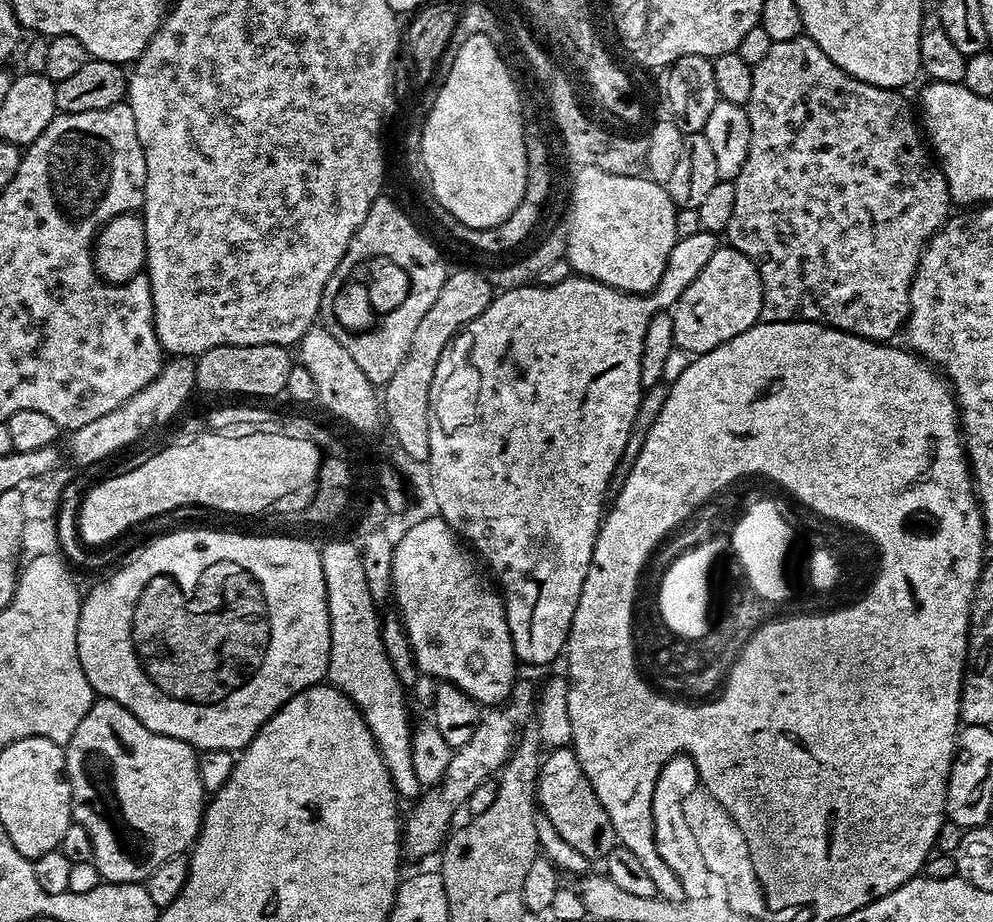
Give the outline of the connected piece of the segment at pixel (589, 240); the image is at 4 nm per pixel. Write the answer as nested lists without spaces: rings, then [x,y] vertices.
[[[581,167],[576,176],[576,181],[572,184],[572,217],[566,220],[568,225],[568,250],[566,259],[572,265],[572,271],[577,276],[587,276],[590,280],[597,280],[611,288],[617,288],[619,292],[635,292],[637,294],[647,294],[655,290],[662,274],[666,270],[666,262],[670,258],[670,250],[677,242],[676,234],[676,213],[678,211],[672,199],[668,197],[668,189],[665,185],[656,184],[653,180],[644,176],[619,176],[610,174],[606,170],[597,168]]]

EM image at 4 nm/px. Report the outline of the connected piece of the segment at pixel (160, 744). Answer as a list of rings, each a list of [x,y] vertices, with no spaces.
[[[100,698],[96,701],[89,703],[86,711],[84,712],[84,717],[82,722],[78,722],[78,730],[74,730],[74,734],[69,738],[66,745],[66,751],[64,754],[64,766],[66,769],[66,775],[68,778],[68,785],[72,788],[72,819],[77,824],[86,826],[86,834],[90,834],[90,842],[94,846],[94,854],[92,855],[93,861],[95,863],[96,869],[100,871],[101,877],[109,884],[138,884],[147,881],[150,874],[154,874],[154,870],[158,870],[158,866],[162,866],[162,862],[166,862],[170,858],[175,856],[184,856],[185,853],[191,849],[192,845],[196,842],[196,836],[200,833],[200,824],[204,821],[204,809],[206,807],[206,793],[204,787],[202,786],[202,778],[198,774],[198,762],[196,761],[198,752],[197,749],[193,748],[191,744],[182,742],[178,738],[170,738],[169,736],[163,736],[158,734],[154,730],[150,730],[146,726],[142,726],[142,722],[138,722],[138,718],[134,718],[134,714],[130,714],[130,710],[126,710],[120,705],[116,700],[110,700],[107,698]]]

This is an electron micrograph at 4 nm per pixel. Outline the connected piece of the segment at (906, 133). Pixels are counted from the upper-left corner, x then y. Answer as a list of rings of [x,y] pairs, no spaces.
[[[806,34],[795,36],[786,42],[773,42],[770,54],[766,54],[762,62],[754,65],[752,73],[754,86],[750,89],[750,98],[746,105],[750,118],[750,154],[746,154],[746,162],[734,181],[734,214],[730,214],[726,239],[731,247],[736,248],[743,256],[748,256],[758,270],[764,291],[760,320],[766,324],[805,320],[822,324],[826,328],[837,328],[867,340],[891,341],[891,336],[895,332],[897,335],[907,321],[910,286],[926,242],[943,228],[944,221],[950,215],[948,183],[922,139],[913,105],[912,108],[908,105],[903,91],[874,86],[846,74],[846,70],[830,62],[830,58],[826,58],[826,50],[822,50],[822,46],[818,46],[818,42],[814,42]]]

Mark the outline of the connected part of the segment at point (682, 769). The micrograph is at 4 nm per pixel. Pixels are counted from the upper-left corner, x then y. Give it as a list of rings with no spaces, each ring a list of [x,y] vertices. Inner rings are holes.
[[[676,753],[663,764],[655,780],[654,797],[651,798],[652,829],[655,832],[655,846],[659,856],[678,876],[687,899],[707,900],[717,893],[717,888],[710,875],[707,858],[700,852],[696,838],[687,829],[682,809],[684,798],[700,788],[704,771],[700,774],[699,767],[700,764],[692,756],[684,753]]]

